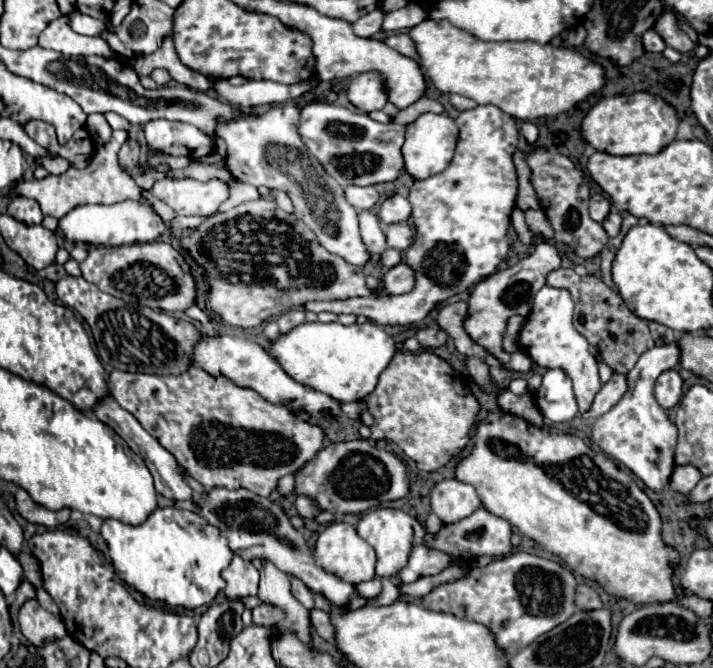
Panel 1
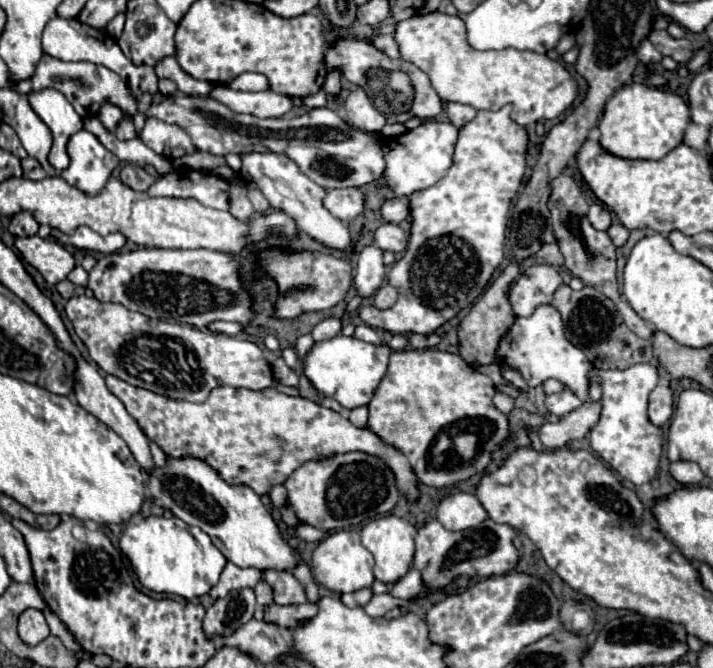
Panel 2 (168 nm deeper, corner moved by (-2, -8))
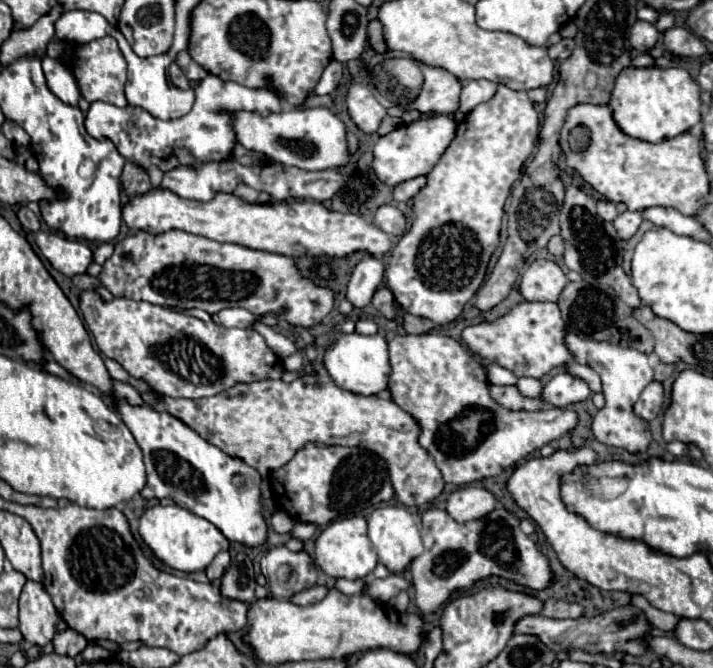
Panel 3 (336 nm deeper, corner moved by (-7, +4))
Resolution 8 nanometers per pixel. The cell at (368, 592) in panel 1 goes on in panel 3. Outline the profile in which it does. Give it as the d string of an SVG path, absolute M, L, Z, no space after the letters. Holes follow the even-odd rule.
M339 578L335 582L335 588L341 594L361 594L363 588L365 588L365 582L363 580L343 580L343 578Z

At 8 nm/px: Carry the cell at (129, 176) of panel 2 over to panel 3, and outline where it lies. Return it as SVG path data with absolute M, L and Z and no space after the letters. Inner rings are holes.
M133 162L125 164L123 174L121 174L121 184L123 184L123 190L129 198L147 194L151 190L151 182L149 182L147 172L143 168L139 168L137 164L133 164Z

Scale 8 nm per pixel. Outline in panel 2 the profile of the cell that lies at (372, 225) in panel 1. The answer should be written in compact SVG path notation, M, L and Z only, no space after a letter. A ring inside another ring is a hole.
M364 246L364 250L358 256L356 262L356 276L354 276L354 286L362 298L368 298L378 290L384 282L386 268L382 262L382 250L376 246Z

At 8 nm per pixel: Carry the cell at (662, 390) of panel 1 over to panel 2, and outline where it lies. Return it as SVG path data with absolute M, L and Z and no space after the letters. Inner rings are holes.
M656 386L648 400L648 418L652 424L662 426L672 418L674 412L674 394L670 386Z

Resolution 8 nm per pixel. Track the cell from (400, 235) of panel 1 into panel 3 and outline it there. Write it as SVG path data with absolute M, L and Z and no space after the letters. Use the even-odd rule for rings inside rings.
M381 206L375 212L375 220L373 220L383 232L391 234L391 236L401 236L405 232L405 216L395 208L395 206Z

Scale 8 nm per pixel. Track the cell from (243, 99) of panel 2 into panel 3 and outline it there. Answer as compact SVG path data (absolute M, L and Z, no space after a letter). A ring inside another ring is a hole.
M205 76L195 86L195 104L189 114L177 120L159 120L137 106L117 108L107 102L91 102L85 114L85 130L95 140L111 140L125 160L149 168L151 164L159 170L175 170L179 166L201 166L205 162L229 160L237 144L237 134L233 130L235 112L257 112L261 116L275 114L283 110L283 102L267 88L245 88L237 82L225 82L219 76Z

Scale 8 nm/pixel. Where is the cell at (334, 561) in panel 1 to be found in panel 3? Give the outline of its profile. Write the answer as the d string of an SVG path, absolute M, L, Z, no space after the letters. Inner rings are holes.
M363 516L353 518L341 518L333 520L317 538L315 542L315 564L333 578L347 578L347 580L359 580L373 572L377 564L375 550L371 548L371 542L367 540L367 522Z

